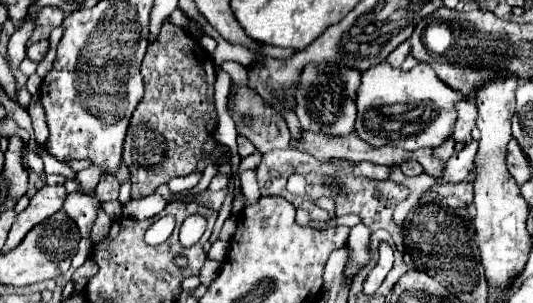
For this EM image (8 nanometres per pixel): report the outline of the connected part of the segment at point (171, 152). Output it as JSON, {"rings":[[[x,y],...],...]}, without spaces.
{"rings":[[[166,19],[160,27],[160,33],[156,41],[148,45],[146,57],[142,61],[142,77],[144,77],[144,97],[136,105],[136,111],[130,119],[126,143],[124,143],[124,165],[130,169],[130,181],[132,181],[132,199],[148,197],[156,191],[158,185],[168,183],[172,177],[188,175],[196,169],[198,161],[212,158],[214,165],[221,166],[230,161],[231,154],[222,155],[219,152],[219,143],[214,142],[212,153],[204,152],[204,143],[208,139],[214,139],[216,127],[218,127],[218,113],[214,105],[214,81],[216,81],[216,67],[210,57],[210,53],[204,51],[204,47],[182,27],[176,27]]]}

